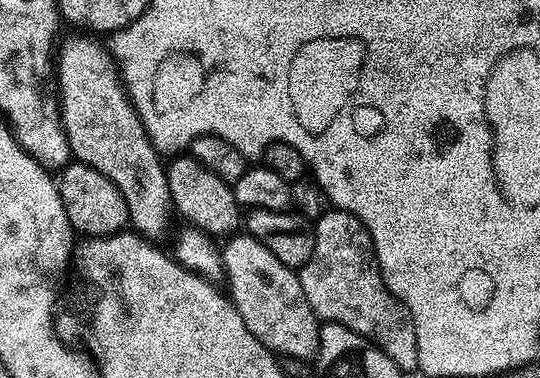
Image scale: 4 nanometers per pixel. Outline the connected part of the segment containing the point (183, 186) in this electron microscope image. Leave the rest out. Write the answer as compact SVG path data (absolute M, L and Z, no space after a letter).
M181 154L170 160L173 161L168 161L165 173L176 215L178 212L188 225L197 227L214 238L228 237L236 229L233 227L236 224L238 227L239 224L239 205L231 185L223 178L211 174L211 170L203 167L192 154Z

